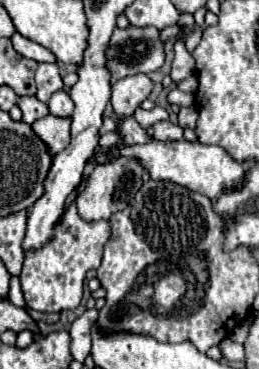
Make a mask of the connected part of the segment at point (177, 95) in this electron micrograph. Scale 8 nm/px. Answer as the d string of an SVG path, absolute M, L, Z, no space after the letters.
M173 88L173 90L169 92L167 100L169 100L171 104L177 104L177 106L191 106L191 104L193 104L193 96L191 96L191 94L185 94L185 92L177 90L177 88Z

